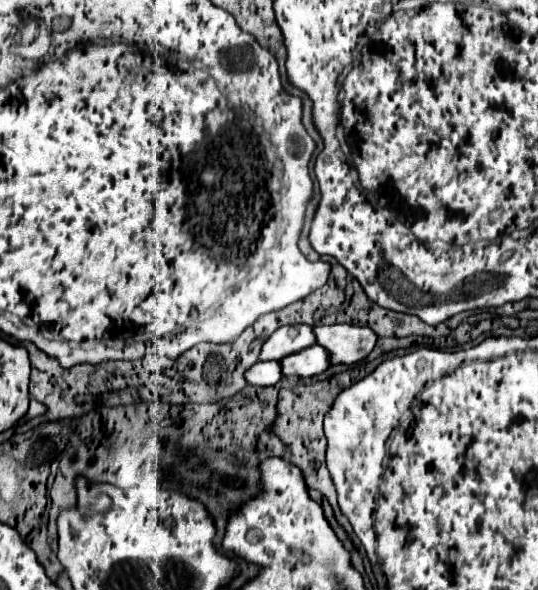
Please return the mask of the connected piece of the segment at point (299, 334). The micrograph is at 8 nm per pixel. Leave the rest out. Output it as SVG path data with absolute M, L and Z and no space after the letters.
M308 324L282 326L262 346L260 360L282 360L282 356L290 356L292 352L300 352L314 344L316 344L316 334L312 326Z

